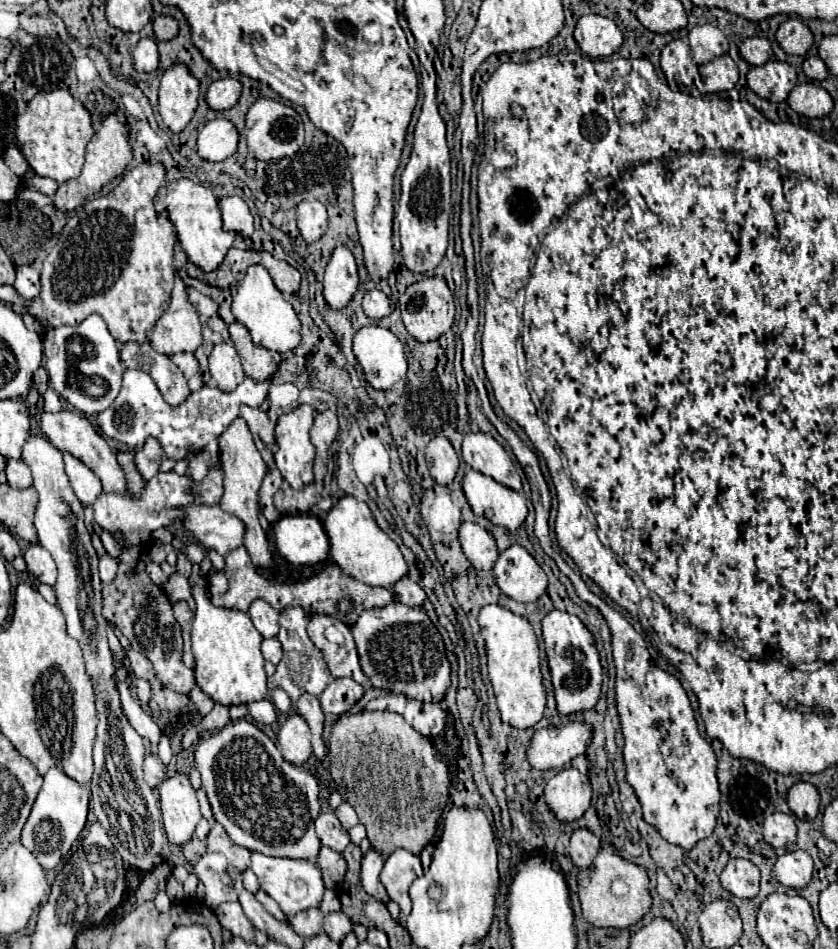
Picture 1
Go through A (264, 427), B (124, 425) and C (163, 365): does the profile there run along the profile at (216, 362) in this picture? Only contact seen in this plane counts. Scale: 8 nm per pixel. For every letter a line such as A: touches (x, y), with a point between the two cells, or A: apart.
A: apart
B: touches (226, 390)
C: apart

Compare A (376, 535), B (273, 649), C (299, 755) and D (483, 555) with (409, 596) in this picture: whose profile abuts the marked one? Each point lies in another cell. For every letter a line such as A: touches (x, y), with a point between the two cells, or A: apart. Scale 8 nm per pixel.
A: touches (397, 581)
B: apart
C: apart
D: apart

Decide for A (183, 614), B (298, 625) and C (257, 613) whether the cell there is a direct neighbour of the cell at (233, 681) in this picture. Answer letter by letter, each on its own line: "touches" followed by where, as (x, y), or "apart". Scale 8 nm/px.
A: touches (191, 623)
B: touches (266, 685)
C: touches (253, 625)

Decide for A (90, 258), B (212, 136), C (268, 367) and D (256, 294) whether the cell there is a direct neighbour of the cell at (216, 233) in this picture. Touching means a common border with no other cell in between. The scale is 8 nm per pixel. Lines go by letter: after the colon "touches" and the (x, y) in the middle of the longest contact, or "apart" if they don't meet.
A: touches (165, 212)
B: apart
C: apart
D: apart

